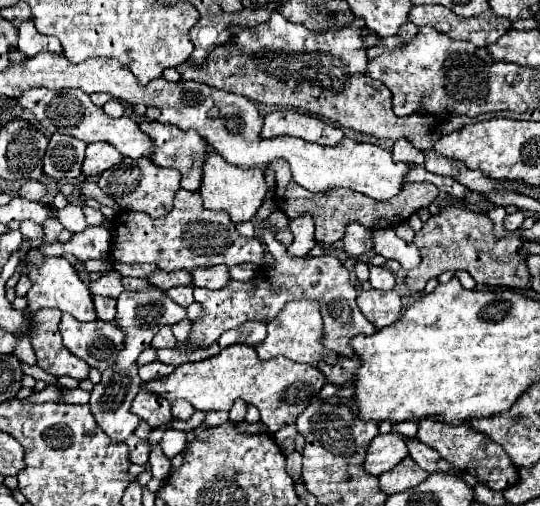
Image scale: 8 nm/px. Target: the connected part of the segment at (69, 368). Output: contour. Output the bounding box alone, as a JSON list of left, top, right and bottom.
[32,309,90,381]

